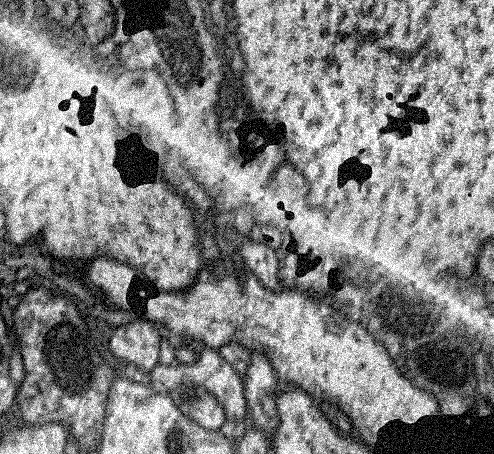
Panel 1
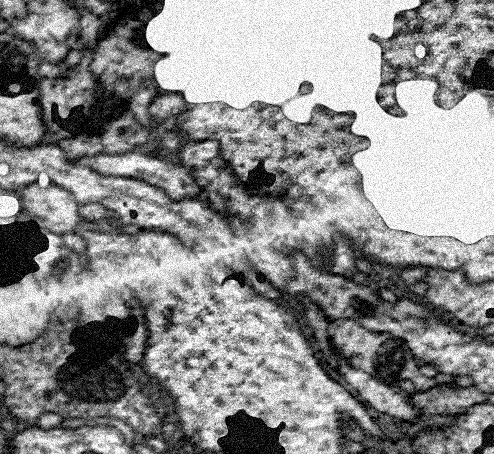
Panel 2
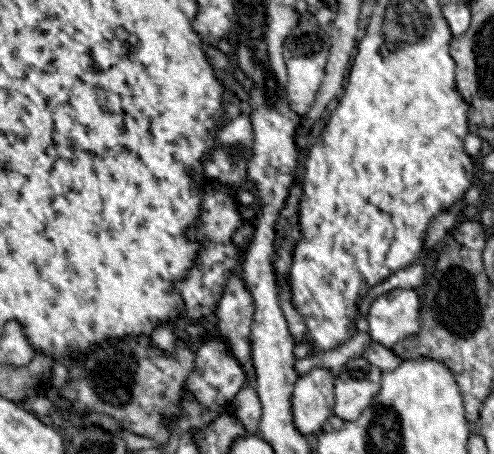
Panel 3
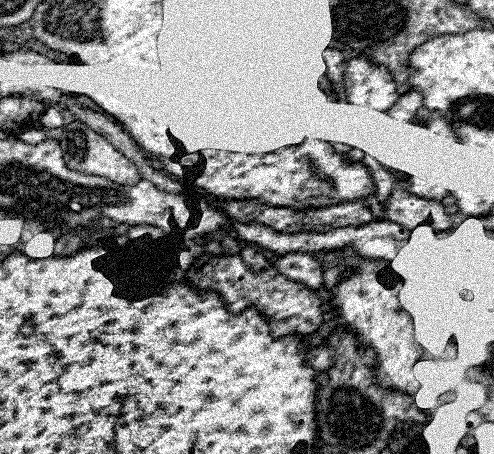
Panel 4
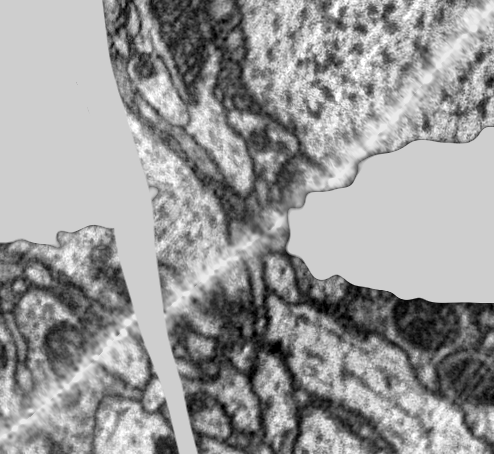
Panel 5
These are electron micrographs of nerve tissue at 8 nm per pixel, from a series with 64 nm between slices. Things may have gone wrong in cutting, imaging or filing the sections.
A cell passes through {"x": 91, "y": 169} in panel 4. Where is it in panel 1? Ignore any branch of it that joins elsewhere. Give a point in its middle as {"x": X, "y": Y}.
{"x": 142, "y": 93}

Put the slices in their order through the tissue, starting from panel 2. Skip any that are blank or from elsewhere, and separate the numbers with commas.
2, 3, 4, 5, 1

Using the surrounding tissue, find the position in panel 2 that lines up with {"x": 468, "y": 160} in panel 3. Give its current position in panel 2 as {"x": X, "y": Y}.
{"x": 215, "y": 453}

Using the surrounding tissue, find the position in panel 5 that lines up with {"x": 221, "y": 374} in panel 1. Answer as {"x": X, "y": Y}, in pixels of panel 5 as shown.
{"x": 232, "y": 382}

